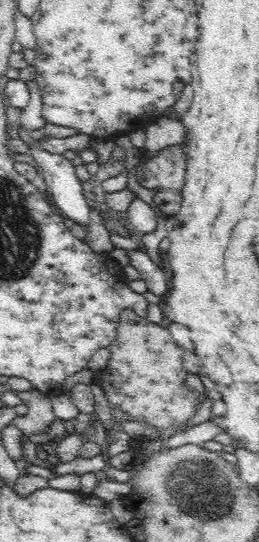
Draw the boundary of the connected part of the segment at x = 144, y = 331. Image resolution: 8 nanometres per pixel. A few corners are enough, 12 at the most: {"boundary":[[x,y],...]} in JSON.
{"boundary":[[125,310],[108,401],[166,442],[201,407],[167,324]]}

